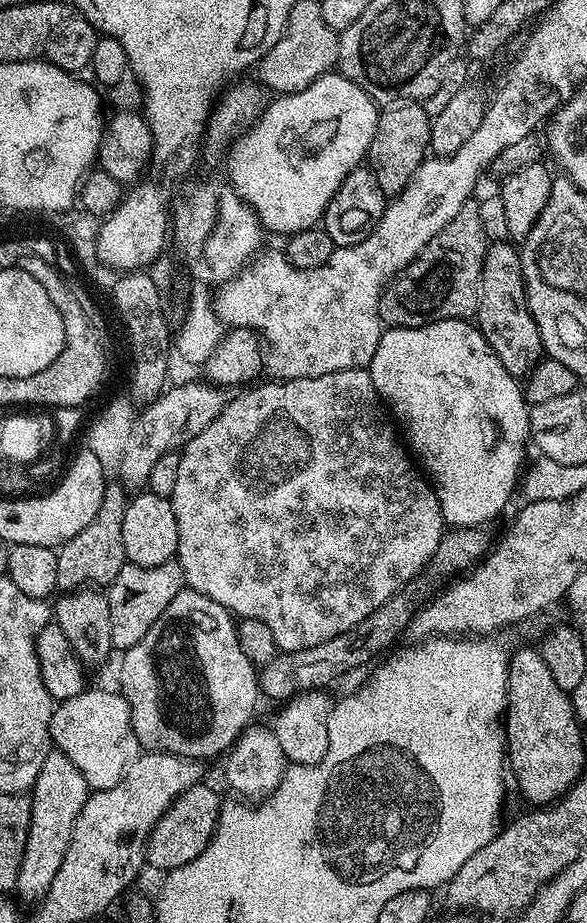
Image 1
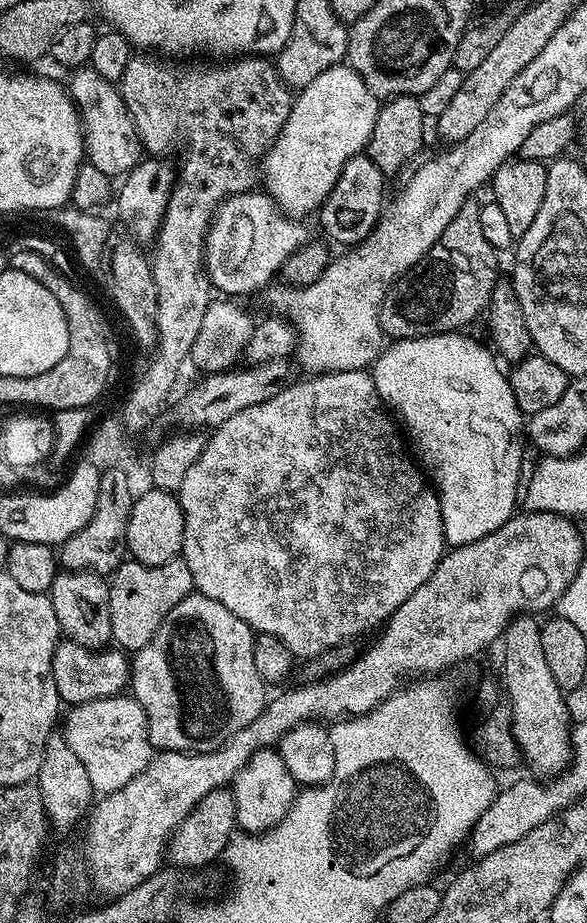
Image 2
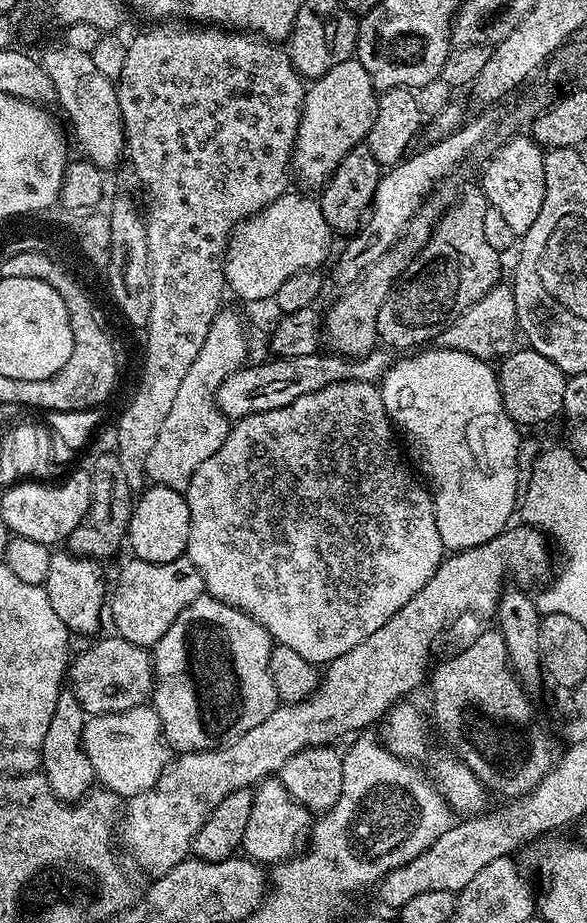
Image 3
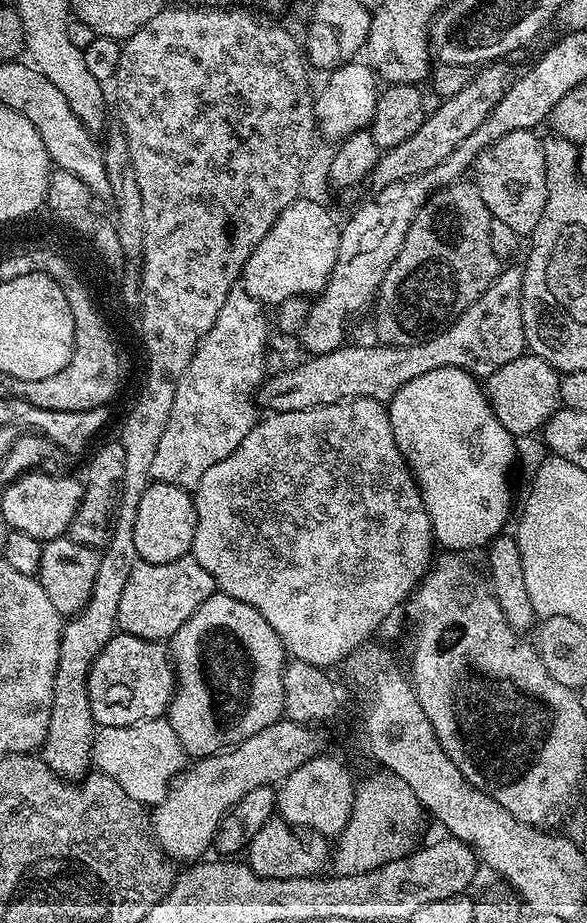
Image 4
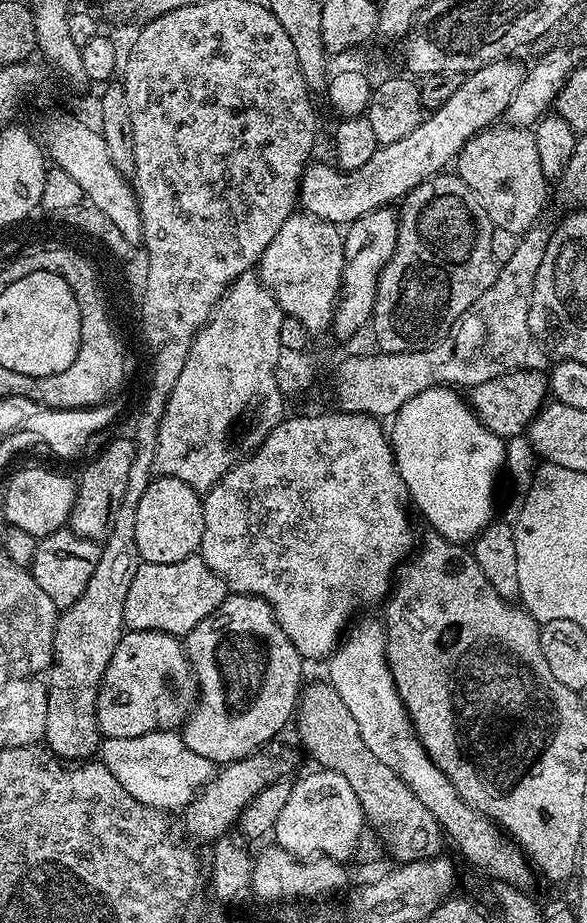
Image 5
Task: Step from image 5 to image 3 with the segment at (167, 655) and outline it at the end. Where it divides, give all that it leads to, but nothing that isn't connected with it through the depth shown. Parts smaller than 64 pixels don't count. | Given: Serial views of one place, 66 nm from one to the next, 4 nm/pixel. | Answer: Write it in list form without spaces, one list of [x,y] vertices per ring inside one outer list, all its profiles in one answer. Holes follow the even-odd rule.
[[[109,634],[105,640],[97,639],[95,642],[97,644],[92,644],[89,646],[85,652],[75,653],[74,659],[67,665],[66,671],[66,680],[67,683],[70,682],[70,690],[72,693],[78,698],[78,702],[82,707],[84,707],[85,713],[88,716],[101,716],[102,714],[110,714],[111,712],[125,712],[126,710],[130,710],[131,708],[137,708],[142,703],[145,703],[152,695],[152,689],[154,687],[154,681],[152,678],[152,657],[150,655],[149,649],[147,648],[139,648],[138,646],[134,646],[134,642],[126,642],[126,638],[122,638],[121,636],[115,634]]]

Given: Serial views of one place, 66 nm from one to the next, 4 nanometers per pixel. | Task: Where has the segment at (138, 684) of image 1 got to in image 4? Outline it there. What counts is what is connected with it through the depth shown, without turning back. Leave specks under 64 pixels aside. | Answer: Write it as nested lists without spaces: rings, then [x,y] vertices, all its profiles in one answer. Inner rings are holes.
[[[219,590],[213,592],[210,598],[206,598],[206,602],[202,602],[202,606],[198,606],[198,610],[194,610],[194,614],[190,614],[190,618],[186,618],[186,622],[182,622],[182,626],[178,626],[170,641],[170,659],[172,670],[176,673],[176,690],[172,694],[172,701],[168,703],[166,719],[189,757],[215,756],[216,753],[232,748],[235,744],[241,744],[246,738],[258,734],[258,730],[266,730],[266,726],[276,724],[284,716],[282,678],[286,663],[286,649],[278,634],[274,634],[274,626],[270,626],[270,622],[266,622],[266,618],[262,618],[262,614],[254,610],[254,606],[246,606],[246,602],[238,602],[238,598],[230,598],[225,592]]]

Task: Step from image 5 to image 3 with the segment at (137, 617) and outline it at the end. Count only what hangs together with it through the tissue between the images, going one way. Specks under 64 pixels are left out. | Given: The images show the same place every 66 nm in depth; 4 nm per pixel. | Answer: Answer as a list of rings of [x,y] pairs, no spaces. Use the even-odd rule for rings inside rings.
[[[187,555],[174,562],[146,562],[128,558],[116,576],[116,585],[110,588],[110,616],[115,635],[134,642],[134,646],[151,649],[170,630],[174,618],[194,602],[194,598],[205,595],[202,574],[190,562]]]

